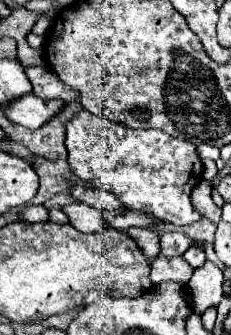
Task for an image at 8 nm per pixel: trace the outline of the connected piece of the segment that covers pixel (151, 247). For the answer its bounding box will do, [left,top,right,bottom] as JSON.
[126,228,160,260]

